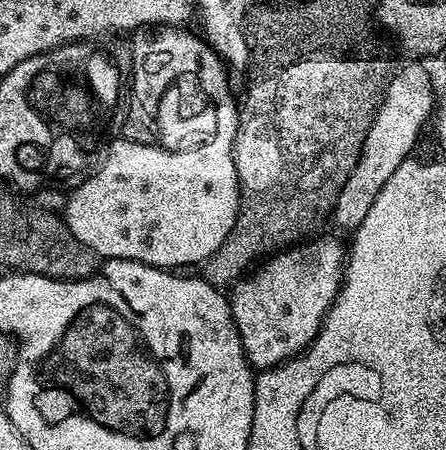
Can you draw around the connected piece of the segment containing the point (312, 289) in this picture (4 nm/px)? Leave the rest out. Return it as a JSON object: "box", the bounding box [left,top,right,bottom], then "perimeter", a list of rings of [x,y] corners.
{"box":[228,235,348,369],"perimeter":[[[325,235],[307,238],[297,245],[291,245],[271,254],[265,262],[255,266],[249,274],[233,284],[228,295],[230,312],[234,318],[234,328],[240,333],[240,341],[244,345],[244,353],[251,367],[255,369],[277,367],[295,355],[301,355],[317,337],[318,330],[322,327],[322,319],[330,312],[330,306],[338,296],[338,288],[342,286],[344,260],[348,255],[344,243],[342,247],[340,240]]]}

